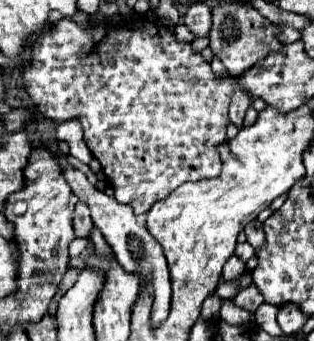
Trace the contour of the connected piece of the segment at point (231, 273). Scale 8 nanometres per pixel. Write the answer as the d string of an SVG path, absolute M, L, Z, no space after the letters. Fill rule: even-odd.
M230 256L230 260L228 260L226 266L224 266L222 278L224 278L226 282L232 282L232 280L236 280L242 272L244 272L244 262L242 262L238 256Z

